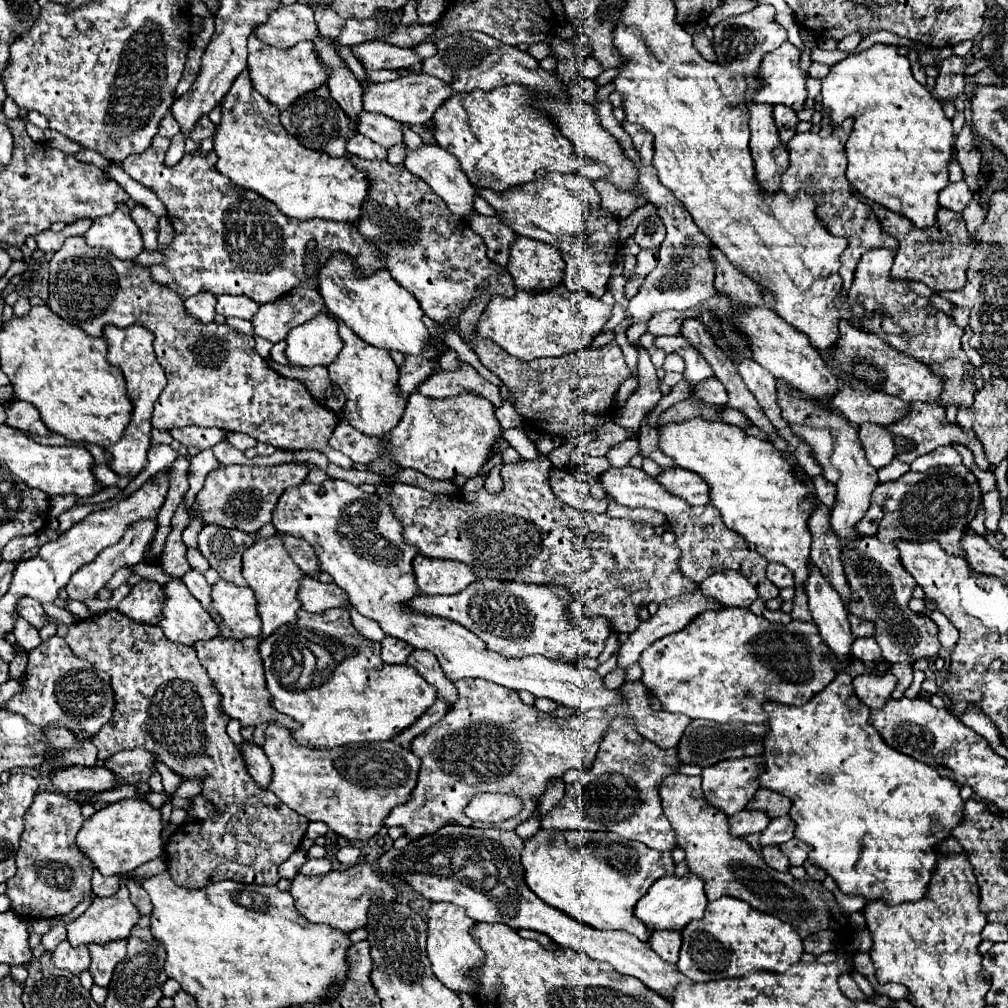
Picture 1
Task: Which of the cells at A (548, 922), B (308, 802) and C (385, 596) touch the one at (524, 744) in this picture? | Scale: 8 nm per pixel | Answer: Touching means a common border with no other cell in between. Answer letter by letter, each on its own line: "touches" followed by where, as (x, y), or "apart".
A: touches (449, 824)
B: touches (413, 788)
C: touches (488, 680)

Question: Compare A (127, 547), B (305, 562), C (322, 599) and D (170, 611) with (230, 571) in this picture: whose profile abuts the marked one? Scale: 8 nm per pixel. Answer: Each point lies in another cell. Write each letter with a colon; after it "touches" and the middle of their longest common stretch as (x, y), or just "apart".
A: apart
B: apart
C: apart
D: apart

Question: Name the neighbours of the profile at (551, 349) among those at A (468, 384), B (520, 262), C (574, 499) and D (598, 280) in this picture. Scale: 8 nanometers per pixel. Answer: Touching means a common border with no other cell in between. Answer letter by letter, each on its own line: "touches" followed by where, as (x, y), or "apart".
A: apart
B: touches (540, 291)
C: apart
D: touches (579, 290)

